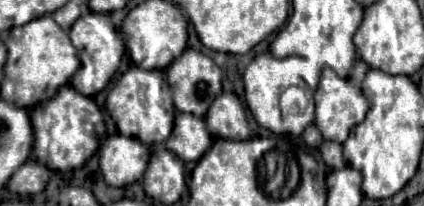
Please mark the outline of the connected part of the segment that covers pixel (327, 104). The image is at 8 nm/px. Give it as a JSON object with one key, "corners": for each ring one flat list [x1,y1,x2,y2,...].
{"corners":[[358,61,354,65,354,71,350,75,350,79,342,79,338,77,332,69,324,69,322,71,322,79,320,85,314,93,316,99,316,119,314,125,320,129,322,137,328,141,336,141,336,143,344,143,350,135,350,131,364,119,370,103,364,99,364,93,360,91,360,83,366,75,366,63]]}

